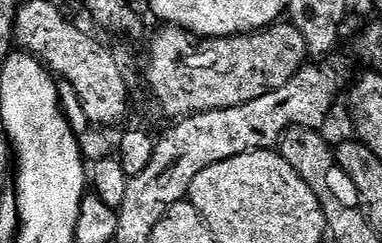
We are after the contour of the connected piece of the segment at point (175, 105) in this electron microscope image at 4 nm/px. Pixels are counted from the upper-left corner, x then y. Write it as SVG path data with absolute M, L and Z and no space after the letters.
M288 20L278 21L264 30L255 30L251 34L233 34L229 38L202 38L190 34L188 30L168 24L160 27L149 42L149 63L143 66L143 82L149 85L157 106L169 120L190 118L192 114L205 114L208 110L226 110L247 104L251 100L259 100L259 96L267 96L269 90L283 88L300 72L307 62L305 41Z

